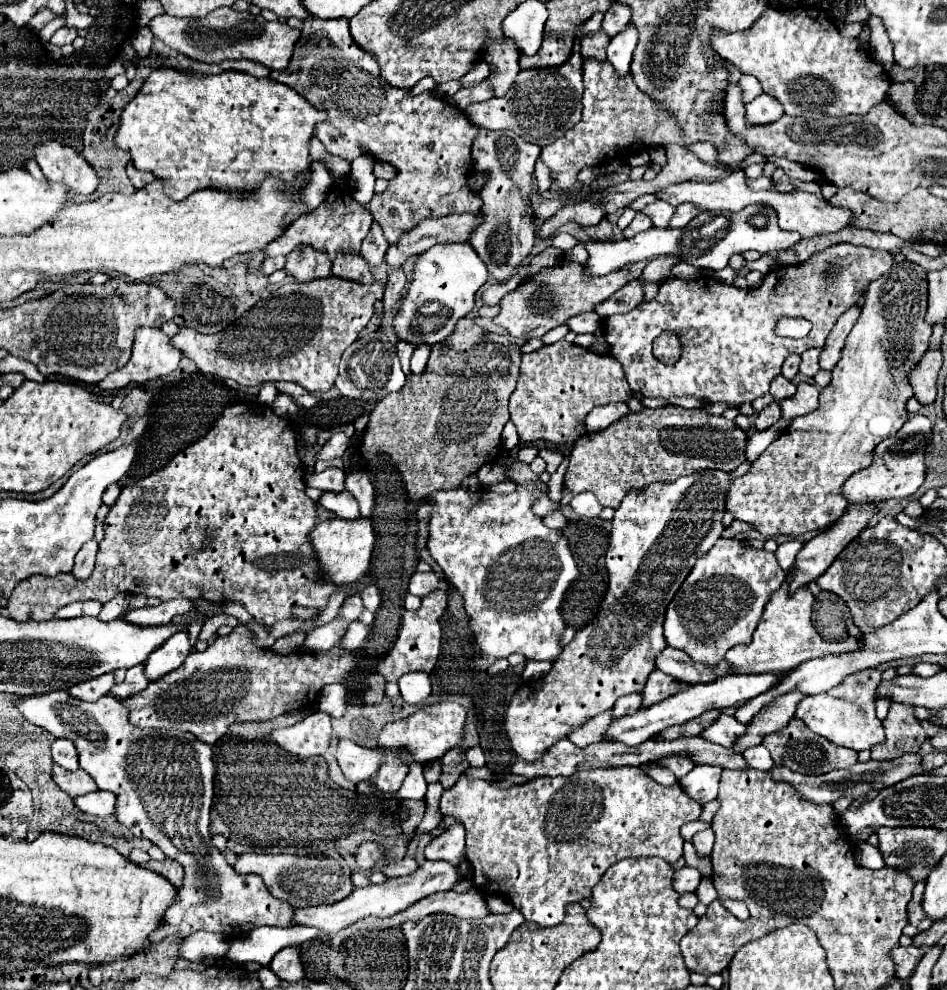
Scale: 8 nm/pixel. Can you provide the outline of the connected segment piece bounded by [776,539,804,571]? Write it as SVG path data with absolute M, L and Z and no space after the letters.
M786 541L786 543L782 543L780 547L778 547L778 551L776 551L776 559L778 559L778 563L780 563L780 567L784 569L784 571L788 571L792 565L794 565L794 561L796 561L796 553L802 549L802 541Z

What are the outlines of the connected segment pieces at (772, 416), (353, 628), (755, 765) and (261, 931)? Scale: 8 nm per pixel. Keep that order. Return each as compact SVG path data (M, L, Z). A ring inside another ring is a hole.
M770 403L766 409L762 409L754 421L754 429L758 431L764 431L768 427L772 427L778 419L780 419L782 411L780 411L780 405L778 403Z
M354 621L354 623L348 627L348 631L346 631L344 639L342 639L342 649L348 649L348 651L350 651L350 649L360 647L360 645L366 641L368 633L370 633L370 627L368 627L368 625L362 625L360 621Z
M758 745L758 747L752 747L752 749L746 749L744 751L744 759L746 759L746 765L750 769L764 769L764 771L770 771L774 767L774 761L768 753L768 749L764 745Z
M256 927L254 931L238 937L232 941L226 959L236 961L236 963L248 963L248 961L258 961L264 967L269 966L272 957L288 947L288 945L298 945L304 941L316 938L320 933L316 927Z

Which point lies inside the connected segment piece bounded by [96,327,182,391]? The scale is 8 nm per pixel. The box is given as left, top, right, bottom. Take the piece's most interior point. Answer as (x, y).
(153, 356)

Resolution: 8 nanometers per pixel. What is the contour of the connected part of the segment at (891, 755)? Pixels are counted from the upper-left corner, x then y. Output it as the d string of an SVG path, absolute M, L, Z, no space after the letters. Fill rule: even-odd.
M892 703L890 713L884 719L886 743L872 749L872 759L892 761L906 753L920 753L920 747L926 741L926 733L914 717L912 709L914 707L910 705Z

